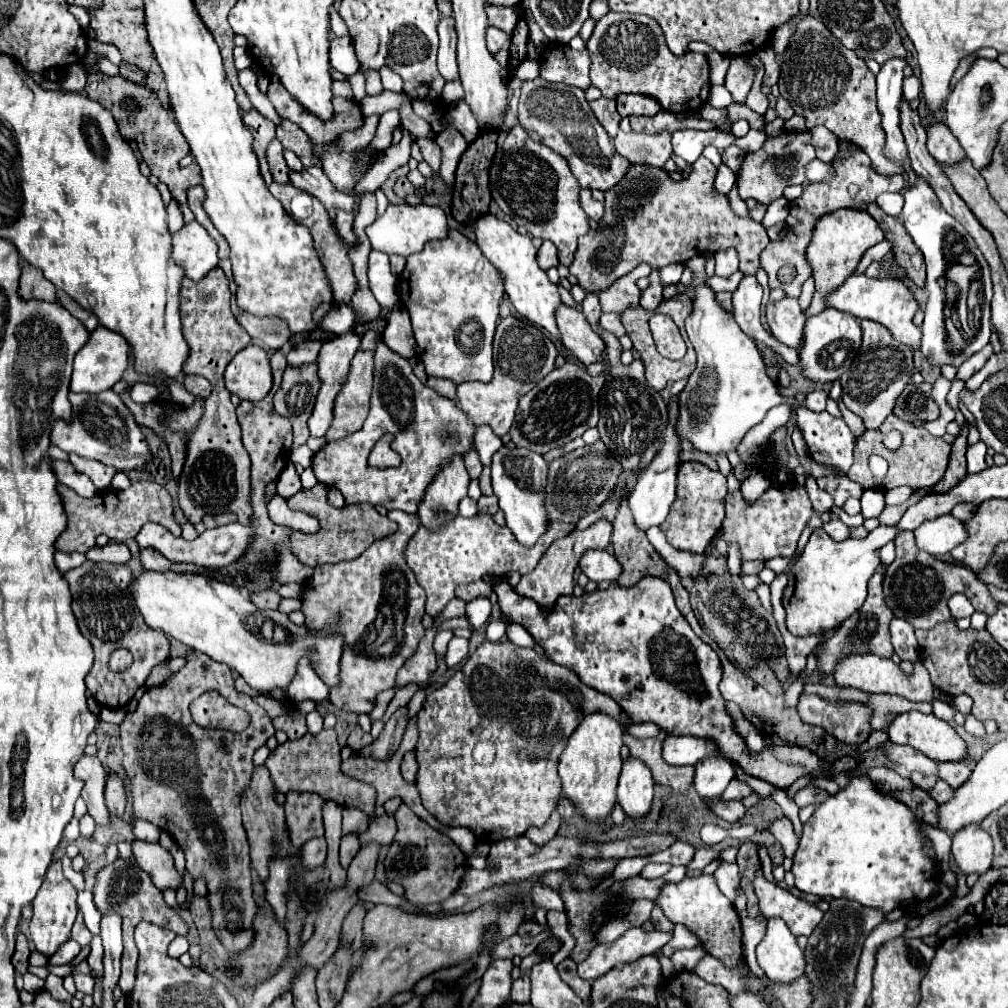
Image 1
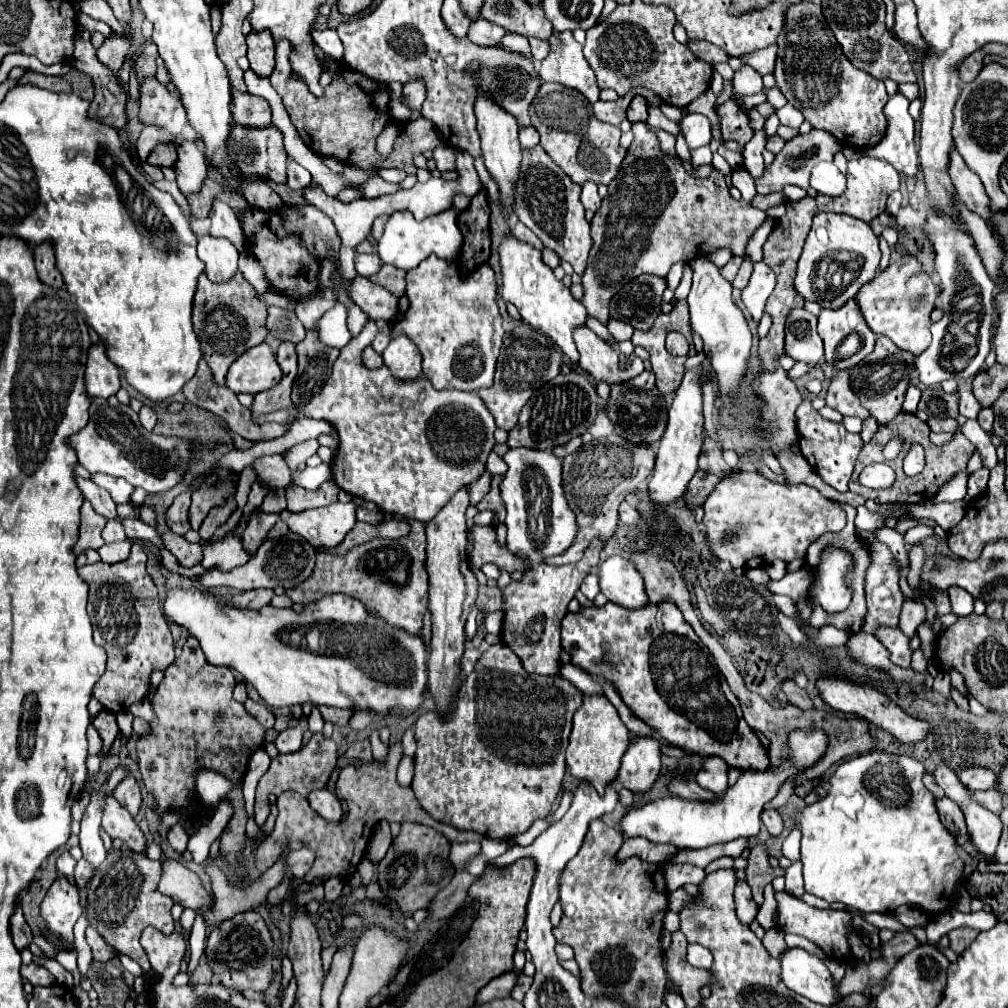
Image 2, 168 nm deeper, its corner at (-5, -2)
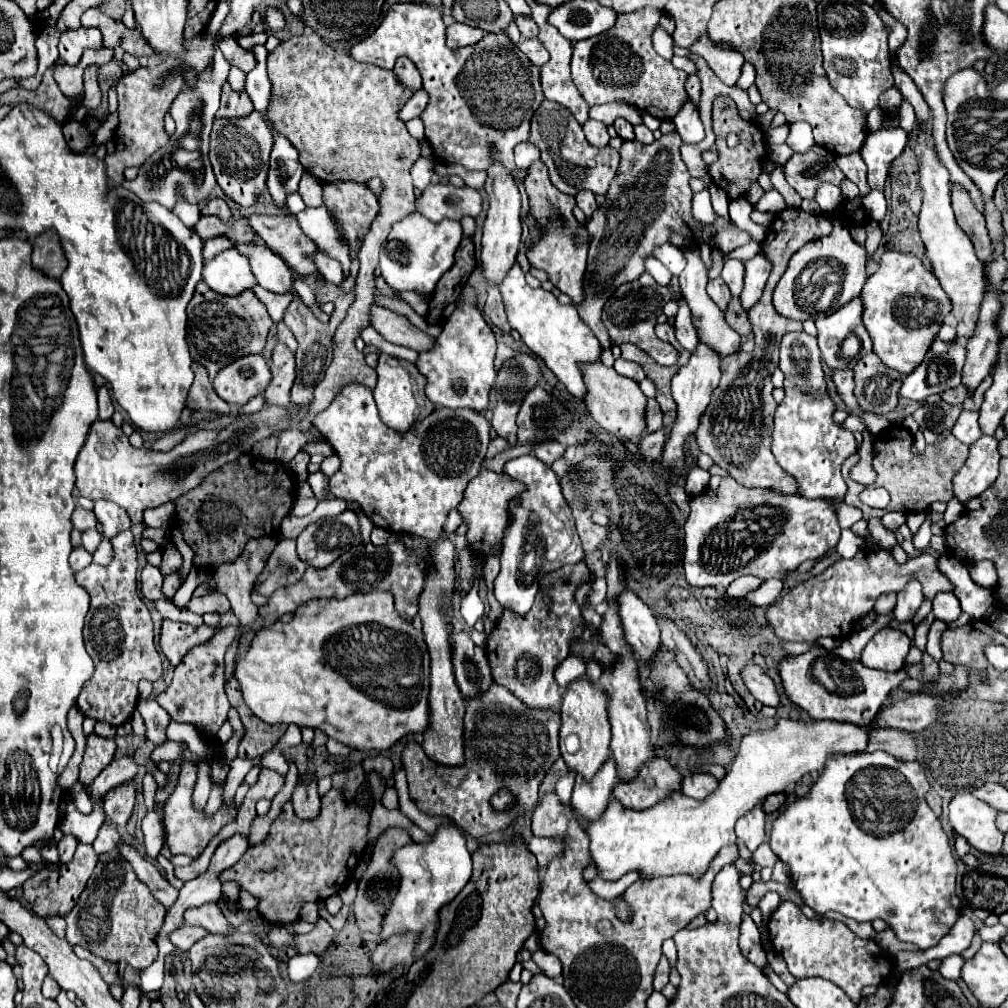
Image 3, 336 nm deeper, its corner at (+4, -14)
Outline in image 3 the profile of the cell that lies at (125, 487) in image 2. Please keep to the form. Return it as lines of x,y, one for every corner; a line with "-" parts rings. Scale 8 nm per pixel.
103,499
95,501
95,515
101,523
105,539
113,539
119,531
125,531
131,527
129,515
111,501
103,501

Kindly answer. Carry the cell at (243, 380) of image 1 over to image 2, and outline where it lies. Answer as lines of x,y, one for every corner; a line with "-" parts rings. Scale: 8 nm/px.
260,343
232,363
226,375
226,385
234,393
256,395
260,391
272,389
276,383
280,383
280,379
282,371
276,355
266,343

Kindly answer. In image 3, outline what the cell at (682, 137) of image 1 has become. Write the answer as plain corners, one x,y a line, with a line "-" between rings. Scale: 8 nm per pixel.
685,99
681,111
675,115
673,123
677,125
677,131
685,143
699,143
705,139
703,123
699,119
699,109
691,99

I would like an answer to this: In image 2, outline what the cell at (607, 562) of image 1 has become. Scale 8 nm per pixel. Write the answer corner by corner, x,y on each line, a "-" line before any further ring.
606,557
598,565
598,581
600,591
614,603
620,603
628,609
638,609
648,603
642,577
626,557

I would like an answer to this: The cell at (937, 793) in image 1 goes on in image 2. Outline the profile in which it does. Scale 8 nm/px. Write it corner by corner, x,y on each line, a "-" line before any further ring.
990,789
990,791
970,791
970,795
972,795
972,799
976,799
976,803
980,803
982,807
990,809
996,815
1004,807
1004,801
1000,799
1000,795
998,795
996,789

